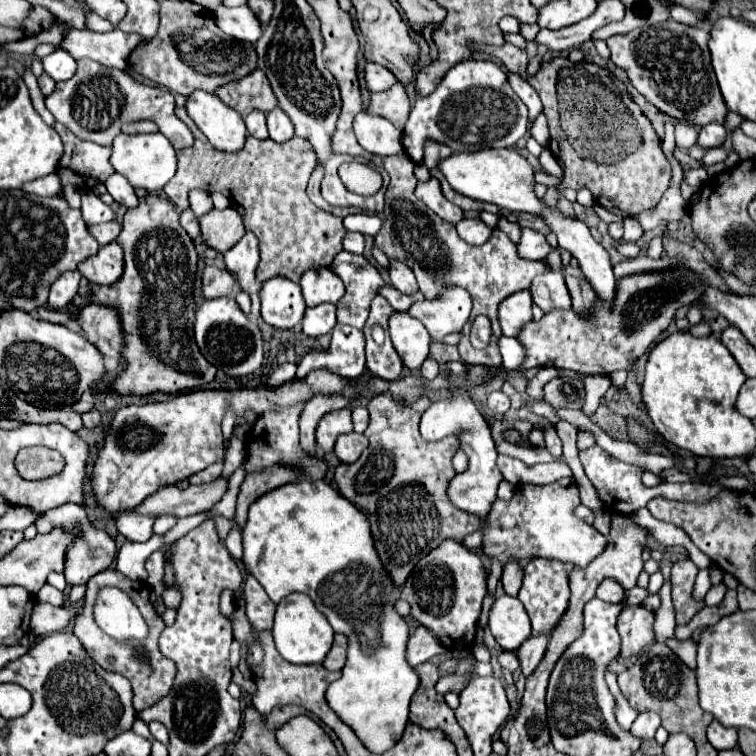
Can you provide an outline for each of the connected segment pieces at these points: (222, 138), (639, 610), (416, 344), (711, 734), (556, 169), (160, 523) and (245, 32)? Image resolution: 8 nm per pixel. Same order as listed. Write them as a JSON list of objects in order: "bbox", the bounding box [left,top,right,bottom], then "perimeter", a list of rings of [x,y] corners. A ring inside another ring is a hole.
[{"bbox":[187,91,247,153],"perimeter":[[[195,91],[187,99],[187,113],[215,149],[233,153],[245,145],[247,129],[243,117],[227,107],[217,95]]]},{"bbox":[617,607,655,657],"perimeter":[[[629,607],[623,611],[617,619],[617,629],[621,633],[623,645],[621,645],[621,655],[629,657],[653,643],[655,633],[653,633],[653,613],[647,611],[645,607]]]},{"bbox":[389,311,429,369],"perimeter":[[[395,311],[389,317],[389,335],[401,361],[409,369],[421,367],[429,353],[429,333],[423,323],[419,323],[419,319],[411,317],[409,313]]]},{"bbox":[707,721,737,751],"perimeter":[[[713,721],[707,729],[707,739],[717,751],[733,749],[737,745],[737,729],[735,727],[725,727],[725,725]]]},{"bbox":[539,149,563,177],"perimeter":[[[545,149],[545,151],[541,153],[541,157],[539,157],[539,163],[541,163],[541,167],[543,167],[545,173],[549,173],[549,175],[557,175],[557,177],[563,177],[563,165],[559,165],[559,159],[553,159],[551,151]]]},{"bbox":[153,515,177,535],"perimeter":[[[163,515],[163,517],[159,517],[157,521],[155,521],[155,525],[153,525],[153,531],[157,533],[157,535],[165,535],[173,525],[177,523],[177,519],[175,517],[169,517],[169,515]]]},{"bbox":[213,5,263,43],"perimeter":[[[247,5],[219,7],[217,15],[213,13],[213,17],[225,35],[239,41],[255,43],[263,33],[263,25],[259,23],[259,19],[255,19],[255,13]]]}]

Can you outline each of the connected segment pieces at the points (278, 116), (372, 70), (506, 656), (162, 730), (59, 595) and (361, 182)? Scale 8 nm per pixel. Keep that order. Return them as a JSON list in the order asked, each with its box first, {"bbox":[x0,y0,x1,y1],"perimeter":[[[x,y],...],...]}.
[{"bbox":[267,107,293,141],"perimeter":[[[275,107],[267,113],[267,125],[269,125],[269,137],[273,141],[289,141],[293,137],[293,127],[291,127],[291,121],[287,119],[287,115]]]},{"bbox":[365,63,397,91],"perimeter":[[[367,63],[365,81],[367,81],[369,91],[385,91],[397,83],[397,77],[379,63]]]},{"bbox":[498,651,520,672],"perimeter":[[[504,651],[498,657],[498,660],[502,667],[515,672],[519,667],[520,663],[517,656],[514,653]]]},{"bbox":[148,721,169,743],"perimeter":[[[152,721],[148,724],[151,735],[157,739],[157,741],[161,741],[161,743],[169,743],[169,735],[167,735],[167,728],[158,721]]]},{"bbox":[37,583,66,606],"perimeter":[[[47,583],[39,590],[37,598],[39,601],[47,602],[54,606],[62,606],[66,603],[63,592]]]},{"bbox":[339,163,381,195],"perimeter":[[[343,163],[339,167],[339,177],[343,185],[357,195],[375,195],[381,189],[381,175],[365,163]]]}]

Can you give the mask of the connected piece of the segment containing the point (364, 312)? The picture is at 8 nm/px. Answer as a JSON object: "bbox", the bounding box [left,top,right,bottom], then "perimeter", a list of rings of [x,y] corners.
{"bbox":[331,251,385,331],"perimeter":[[[341,251],[333,259],[331,271],[343,279],[347,289],[337,303],[337,323],[361,331],[369,315],[371,299],[375,297],[379,287],[385,285],[385,281],[363,255],[353,255],[349,251]]]}

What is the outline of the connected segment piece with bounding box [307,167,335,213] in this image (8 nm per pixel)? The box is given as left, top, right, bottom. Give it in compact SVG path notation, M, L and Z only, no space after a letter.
M315 167L313 175L311 175L311 179L309 179L309 185L307 185L307 195L309 195L309 199L311 199L315 205L319 205L321 209L325 209L325 211L331 213L335 207L329 205L329 203L321 197L321 191L319 191L319 177L321 177L321 171L319 171L319 167Z

